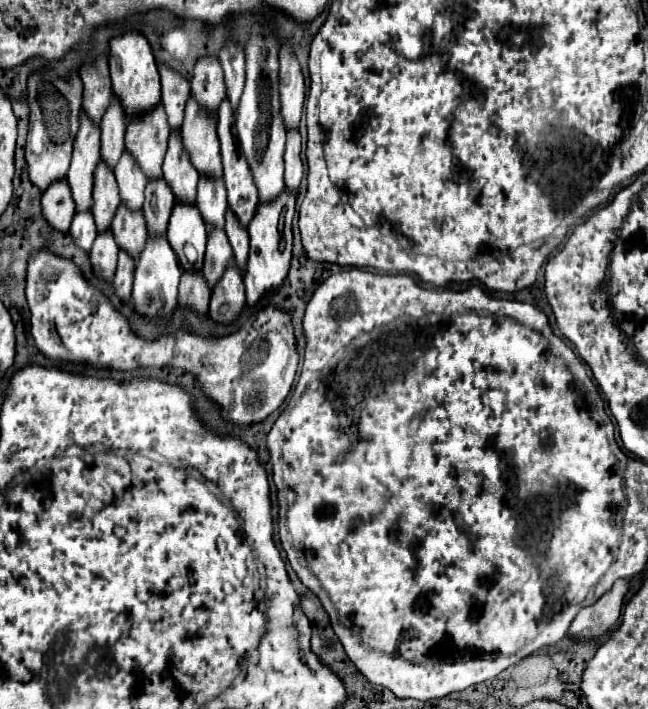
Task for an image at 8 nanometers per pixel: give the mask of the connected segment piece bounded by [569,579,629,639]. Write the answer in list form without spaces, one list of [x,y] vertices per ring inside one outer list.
[[[617,579],[613,587],[593,605],[583,607],[569,627],[573,637],[599,637],[613,627],[621,615],[625,595],[629,591],[629,579]]]

